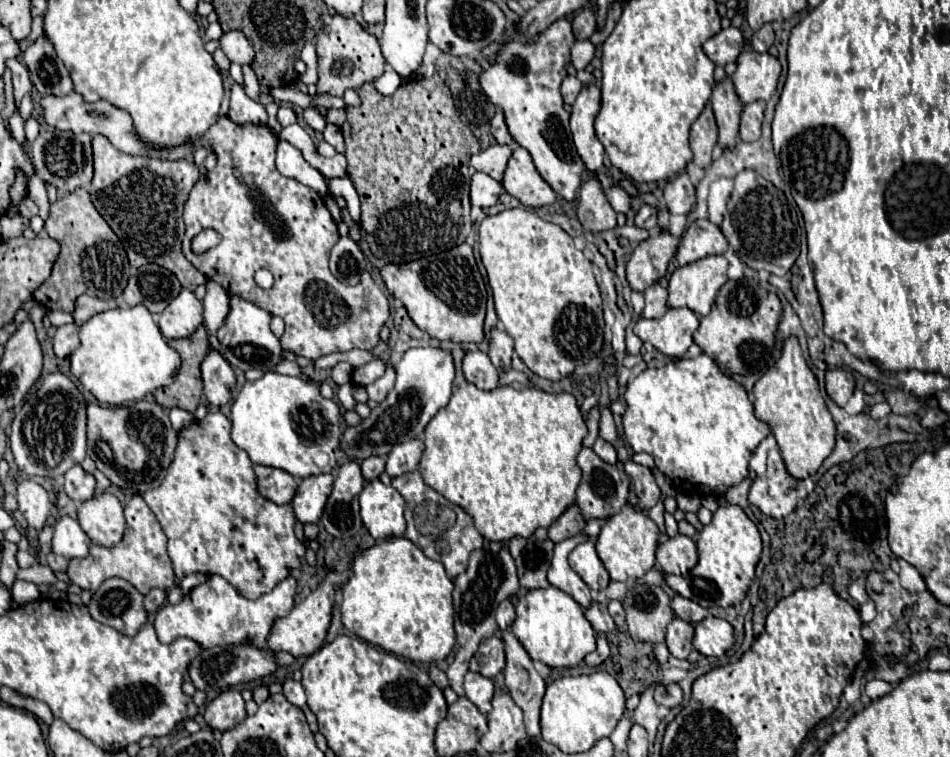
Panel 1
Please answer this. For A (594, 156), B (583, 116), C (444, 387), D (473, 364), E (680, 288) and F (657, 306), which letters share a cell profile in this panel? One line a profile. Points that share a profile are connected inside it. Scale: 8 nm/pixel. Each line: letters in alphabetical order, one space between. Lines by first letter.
A B
C
D
E
F

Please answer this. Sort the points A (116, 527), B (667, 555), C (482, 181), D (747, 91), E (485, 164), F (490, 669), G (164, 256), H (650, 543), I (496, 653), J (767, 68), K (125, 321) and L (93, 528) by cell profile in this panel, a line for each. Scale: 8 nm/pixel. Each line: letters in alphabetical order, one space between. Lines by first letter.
A L
B
C
D J
E
F I
G
H
K

